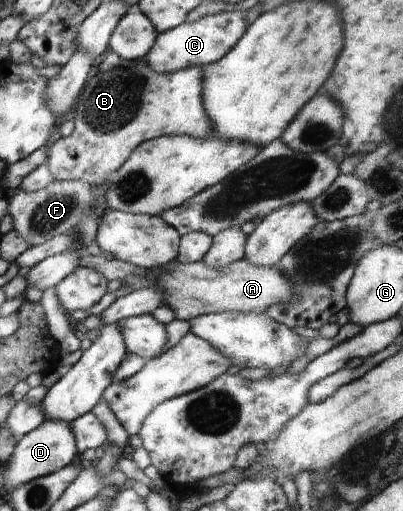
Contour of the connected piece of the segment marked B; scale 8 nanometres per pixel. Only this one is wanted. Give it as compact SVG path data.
M108 51L93 68L92 75L76 98L75 128L70 135L52 139L46 165L54 180L86 181L100 187L126 162L142 142L160 136L212 135L213 125L203 102L203 66L159 74L140 58L128 61Z

